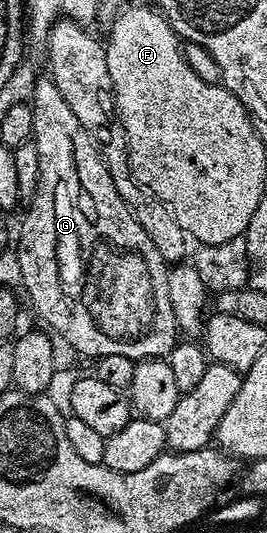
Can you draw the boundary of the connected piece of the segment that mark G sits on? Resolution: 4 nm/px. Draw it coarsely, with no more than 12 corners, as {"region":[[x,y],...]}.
{"region":[[49,77],[19,227],[35,311],[80,356],[175,348],[169,264]]}

